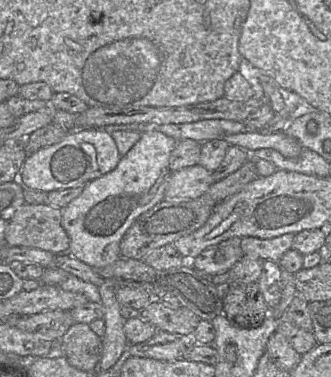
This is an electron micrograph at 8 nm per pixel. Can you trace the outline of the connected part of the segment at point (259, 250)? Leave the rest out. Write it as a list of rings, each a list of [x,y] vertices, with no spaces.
[[[292,233],[269,239],[243,237],[241,238],[243,257],[279,262],[283,254],[292,248],[294,237],[295,234]]]

